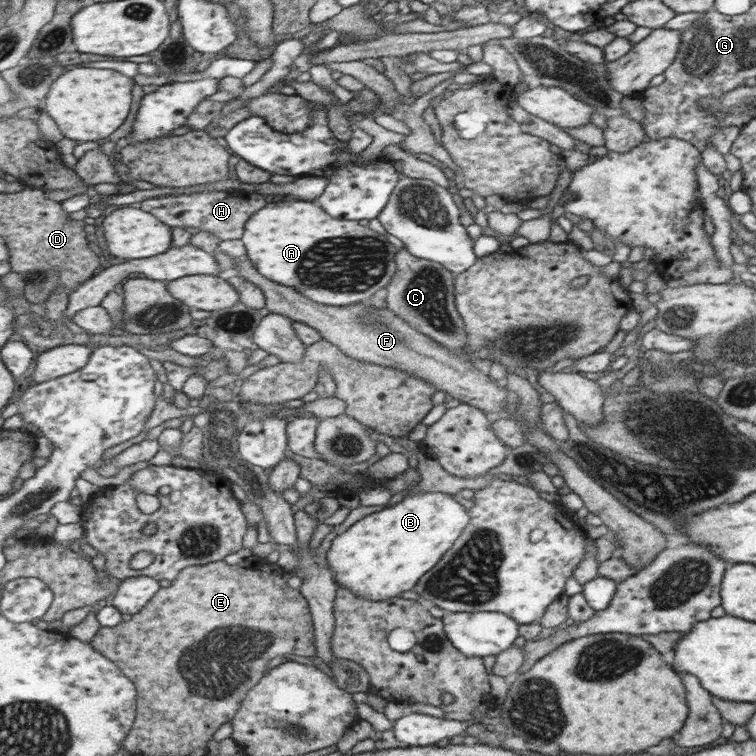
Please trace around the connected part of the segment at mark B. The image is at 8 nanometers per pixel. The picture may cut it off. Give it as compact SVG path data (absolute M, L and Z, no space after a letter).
M448 493L405 494L401 502L378 512L366 513L343 533L335 536L330 542L325 559L338 587L345 587L371 601L397 597L404 590L413 590L413 584L420 580L419 576L441 560L443 552L447 552L447 548L455 542L453 538L457 538L467 528L468 522L468 511Z

